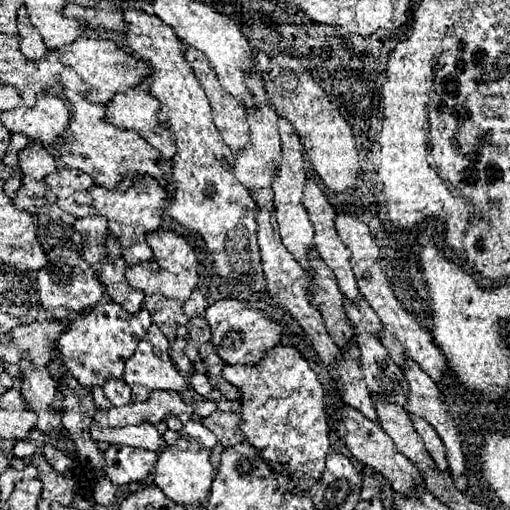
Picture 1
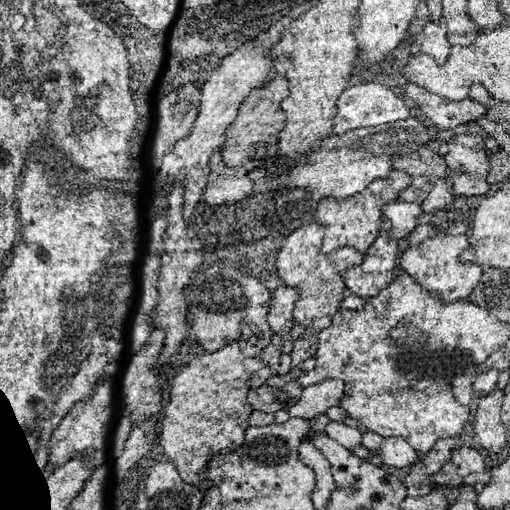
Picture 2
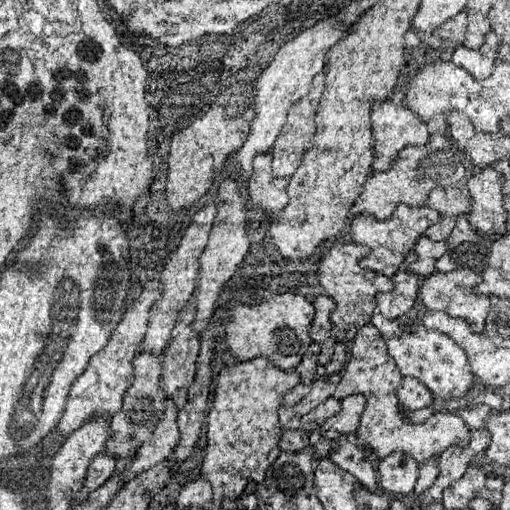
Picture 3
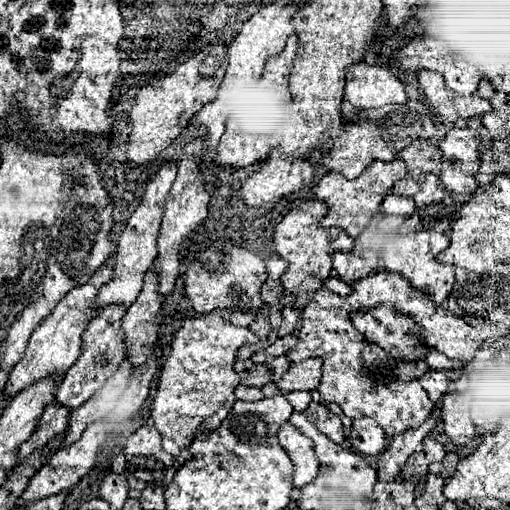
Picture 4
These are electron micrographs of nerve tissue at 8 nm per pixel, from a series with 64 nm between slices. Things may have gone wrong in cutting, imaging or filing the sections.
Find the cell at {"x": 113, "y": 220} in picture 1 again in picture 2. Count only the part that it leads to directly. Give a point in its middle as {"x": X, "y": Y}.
{"x": 353, "y": 220}

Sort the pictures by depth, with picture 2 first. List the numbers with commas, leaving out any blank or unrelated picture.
2, 4, 3, 1

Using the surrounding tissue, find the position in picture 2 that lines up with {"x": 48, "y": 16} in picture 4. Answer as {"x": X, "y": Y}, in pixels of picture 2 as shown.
{"x": 59, "y": 71}

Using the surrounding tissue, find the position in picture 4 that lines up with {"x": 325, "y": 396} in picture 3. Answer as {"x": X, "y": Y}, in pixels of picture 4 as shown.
{"x": 284, "y": 355}

